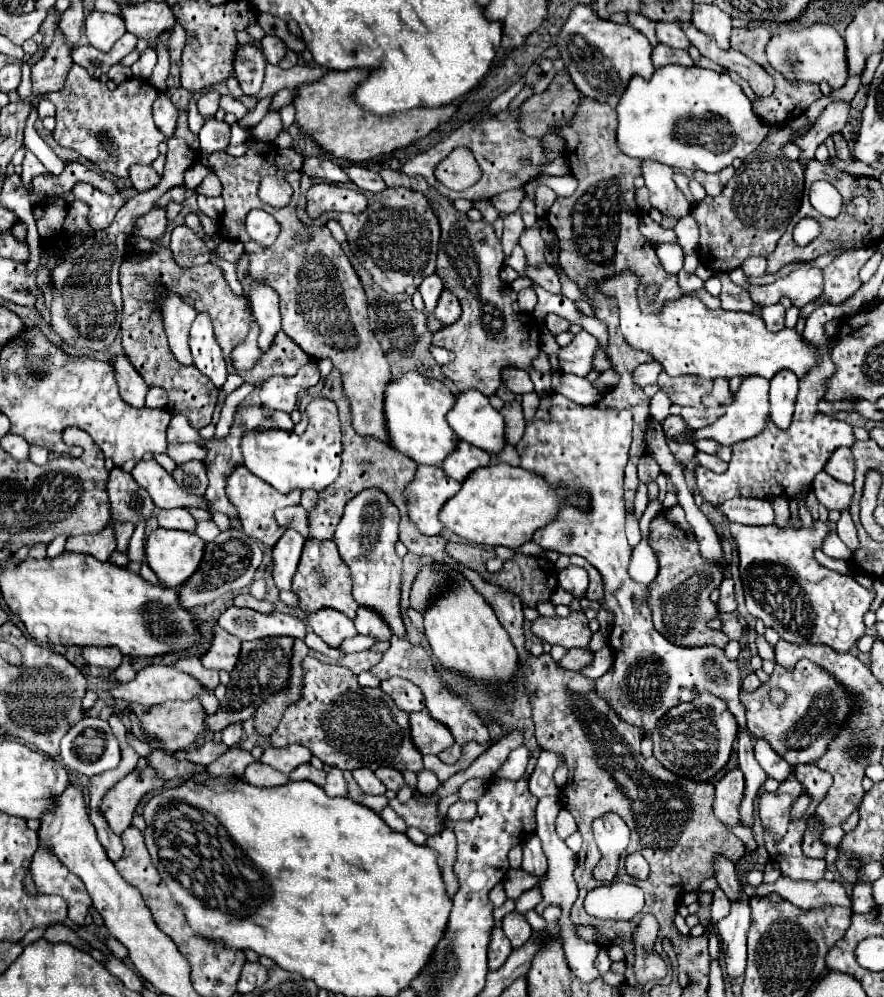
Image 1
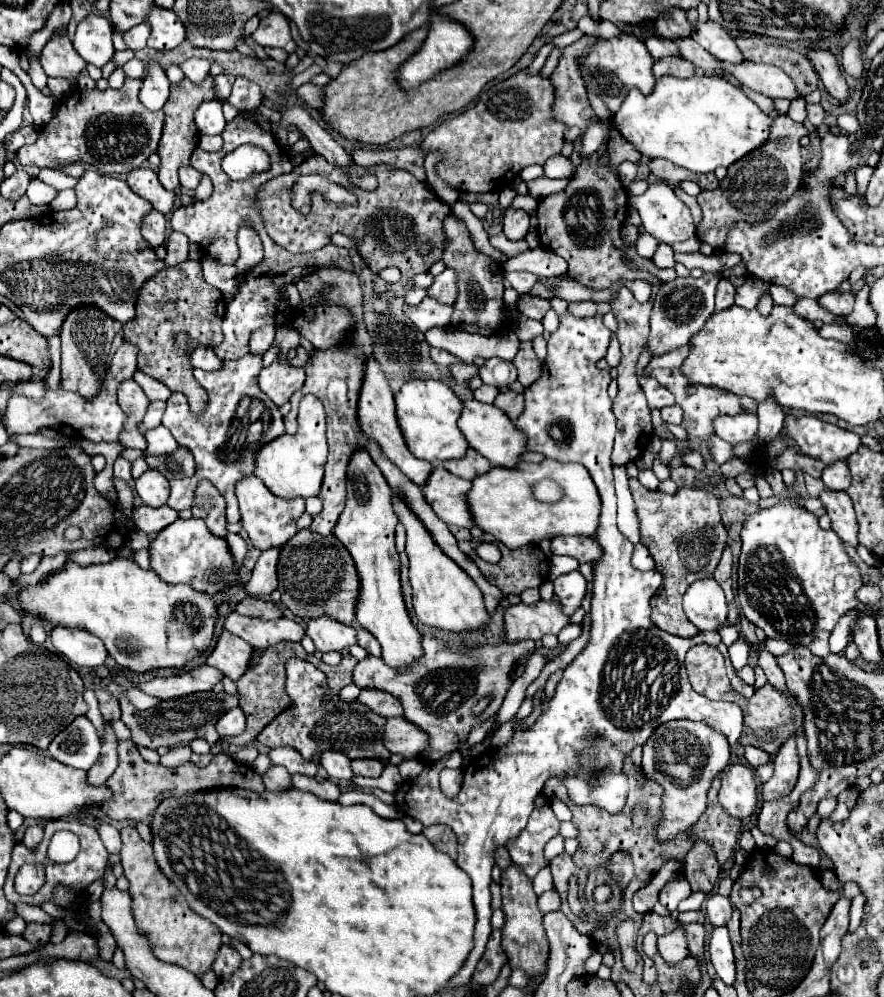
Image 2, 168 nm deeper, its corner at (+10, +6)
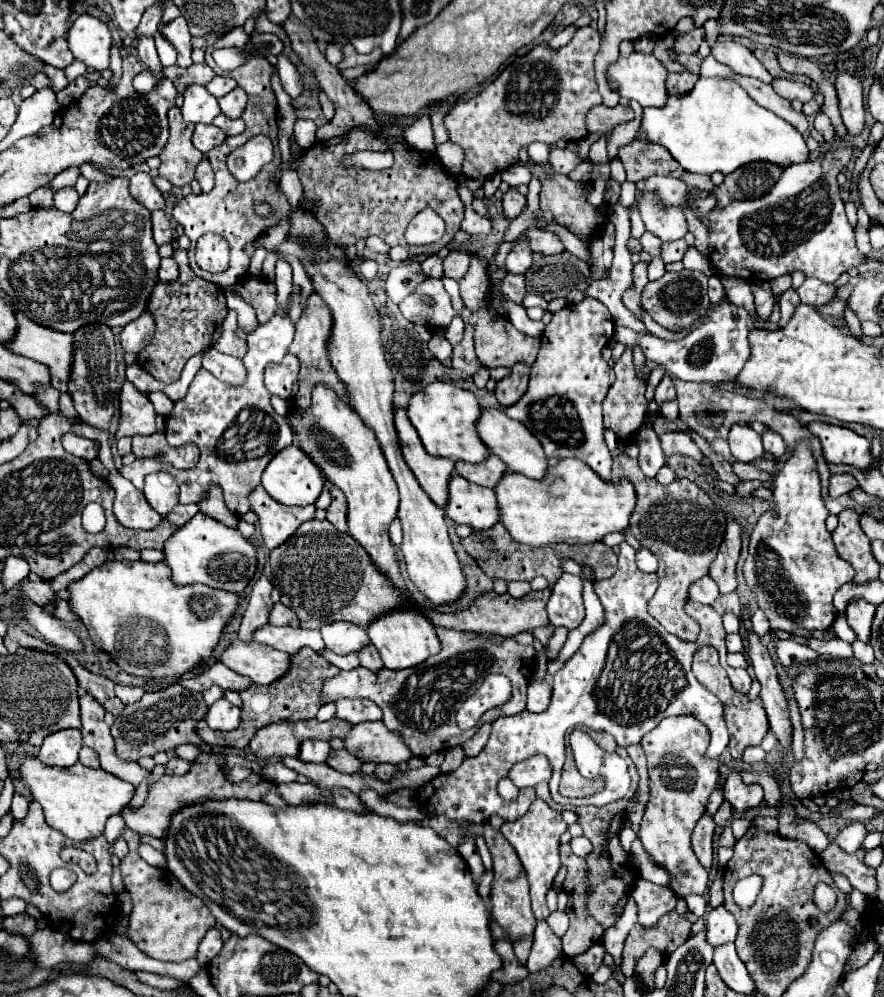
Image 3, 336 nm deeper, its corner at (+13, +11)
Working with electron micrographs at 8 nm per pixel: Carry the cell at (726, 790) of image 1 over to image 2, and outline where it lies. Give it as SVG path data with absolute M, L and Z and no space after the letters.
M735 764L721 774L721 806L735 818L749 818L757 808L757 784L749 766Z

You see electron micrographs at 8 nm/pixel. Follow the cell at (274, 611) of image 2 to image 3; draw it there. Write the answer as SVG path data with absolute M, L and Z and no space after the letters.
M276 603L270 611L270 623L272 625L298 625L298 617L294 615L292 609L288 609L286 605L282 603Z

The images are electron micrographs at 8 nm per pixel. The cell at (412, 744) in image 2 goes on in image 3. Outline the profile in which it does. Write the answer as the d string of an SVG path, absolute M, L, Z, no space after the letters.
M382 721L358 723L346 737L346 749L362 761L376 763L406 763L412 753L406 749L406 741L398 733L390 733Z

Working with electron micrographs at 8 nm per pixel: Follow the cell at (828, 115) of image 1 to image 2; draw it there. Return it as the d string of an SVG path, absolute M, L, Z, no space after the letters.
M807 104L807 118L811 120L811 124L821 124L825 116L825 110L821 104Z

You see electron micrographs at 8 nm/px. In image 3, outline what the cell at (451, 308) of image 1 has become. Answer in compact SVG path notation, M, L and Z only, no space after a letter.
M470 249L448 253L448 257L444 259L444 277L462 281L462 277L466 275L466 269L468 269L468 251Z

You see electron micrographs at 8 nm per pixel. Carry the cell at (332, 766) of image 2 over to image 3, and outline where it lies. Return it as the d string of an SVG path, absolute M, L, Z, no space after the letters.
M306 739L300 745L300 759L302 761L310 761L310 763L326 763L326 757L330 757L332 747L326 741L318 741L318 739Z

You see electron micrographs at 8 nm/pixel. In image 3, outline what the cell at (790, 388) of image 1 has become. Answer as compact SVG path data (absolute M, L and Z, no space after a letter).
M766 427L766 431L762 433L762 443L764 443L764 449L774 455L774 459L778 459L786 451L784 439L776 431L772 431L770 427Z

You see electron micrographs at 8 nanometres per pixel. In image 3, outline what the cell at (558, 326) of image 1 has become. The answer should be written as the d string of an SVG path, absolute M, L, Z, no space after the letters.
M506 275L502 279L502 293L508 301L514 301L516 305L522 305L524 297L526 297L526 283L524 283L524 277L522 275Z

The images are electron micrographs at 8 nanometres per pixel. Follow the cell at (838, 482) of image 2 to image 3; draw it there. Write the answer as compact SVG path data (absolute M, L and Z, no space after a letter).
M830 475L830 485L828 485L828 491L830 491L830 497L840 497L844 493L848 493L850 489L854 489L858 483L852 475Z

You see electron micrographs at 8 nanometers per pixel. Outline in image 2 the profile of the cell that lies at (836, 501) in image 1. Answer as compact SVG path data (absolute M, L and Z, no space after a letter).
M823 490L821 500L823 500L827 514L831 518L831 530L843 542L847 542L855 548L859 542L857 542L857 518L855 518L851 498L845 492L833 494L831 490Z

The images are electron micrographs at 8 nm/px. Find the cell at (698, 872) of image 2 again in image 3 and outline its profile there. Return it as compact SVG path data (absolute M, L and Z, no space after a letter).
M704 815L696 827L694 827L694 833L692 833L692 849L700 861L700 865L710 871L712 867L712 861L714 861L714 851L712 851L712 837L714 837L714 821L710 815Z

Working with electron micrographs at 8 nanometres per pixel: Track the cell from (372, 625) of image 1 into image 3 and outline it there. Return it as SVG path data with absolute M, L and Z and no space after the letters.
M372 643L366 645L366 649L360 649L358 657L360 657L360 665L364 665L364 667L368 667L372 671L378 671L380 667L384 667L384 663L382 663L382 659L380 659L380 655L378 655L378 651L376 651L376 647Z

